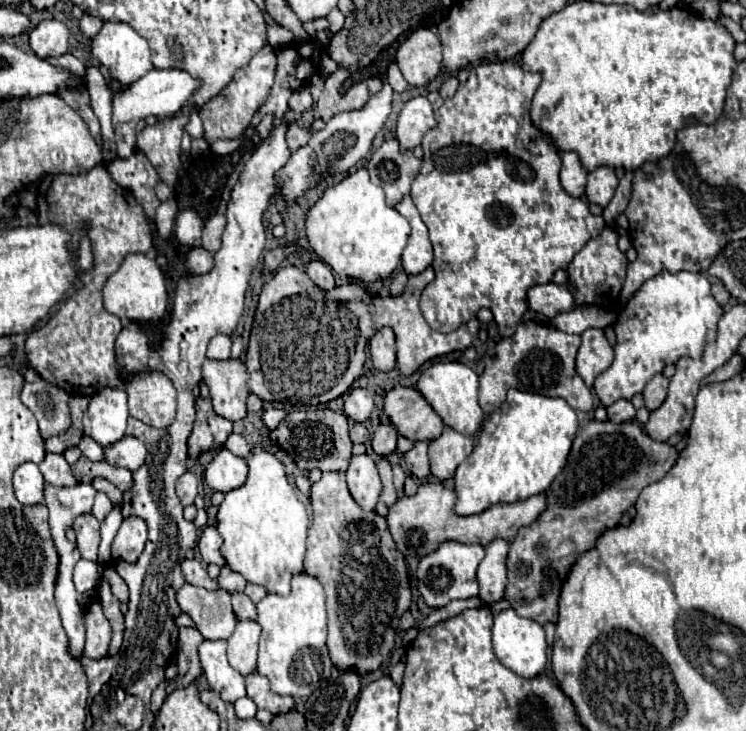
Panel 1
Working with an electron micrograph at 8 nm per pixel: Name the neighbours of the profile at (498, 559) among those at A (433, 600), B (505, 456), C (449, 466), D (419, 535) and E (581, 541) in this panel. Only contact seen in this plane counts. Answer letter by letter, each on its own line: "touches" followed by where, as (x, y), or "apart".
A: touches (476, 572)
B: apart
C: apart
D: touches (496, 538)
E: touches (506, 571)

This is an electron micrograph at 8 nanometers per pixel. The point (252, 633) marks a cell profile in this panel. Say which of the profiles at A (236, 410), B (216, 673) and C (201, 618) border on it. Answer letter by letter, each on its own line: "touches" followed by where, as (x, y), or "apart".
A: apart
B: touches (229, 662)
C: touches (233, 631)

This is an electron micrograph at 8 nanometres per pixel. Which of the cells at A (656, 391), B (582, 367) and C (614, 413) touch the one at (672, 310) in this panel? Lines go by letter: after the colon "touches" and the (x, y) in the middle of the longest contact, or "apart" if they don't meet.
A: touches (650, 380)
B: touches (606, 368)
C: touches (618, 400)

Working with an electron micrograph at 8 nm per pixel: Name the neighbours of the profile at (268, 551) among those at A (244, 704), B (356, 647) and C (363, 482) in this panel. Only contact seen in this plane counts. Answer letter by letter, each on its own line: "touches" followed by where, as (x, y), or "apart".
A: apart
B: touches (306, 539)
C: apart

